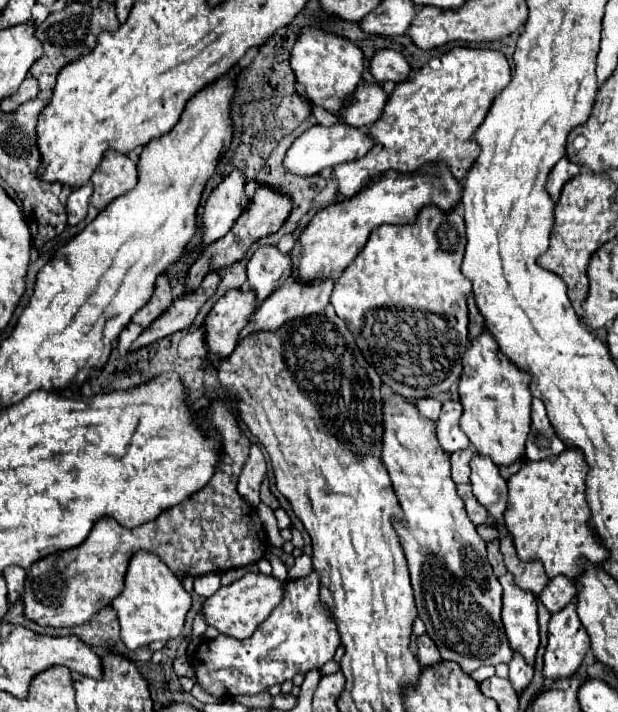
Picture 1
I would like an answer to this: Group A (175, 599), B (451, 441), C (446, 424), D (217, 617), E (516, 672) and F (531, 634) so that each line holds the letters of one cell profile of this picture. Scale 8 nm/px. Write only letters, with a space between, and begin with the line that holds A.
A
B C
D
E
F

